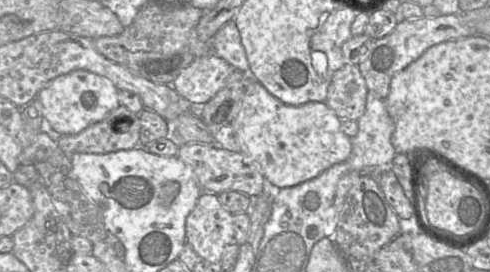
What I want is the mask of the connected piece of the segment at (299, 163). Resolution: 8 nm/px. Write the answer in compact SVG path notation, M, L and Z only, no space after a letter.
M254 79L248 83L240 110L231 125L239 152L258 166L270 185L279 189L319 176L331 166L347 160L352 152L352 138L343 132L341 119L326 103L287 105Z

